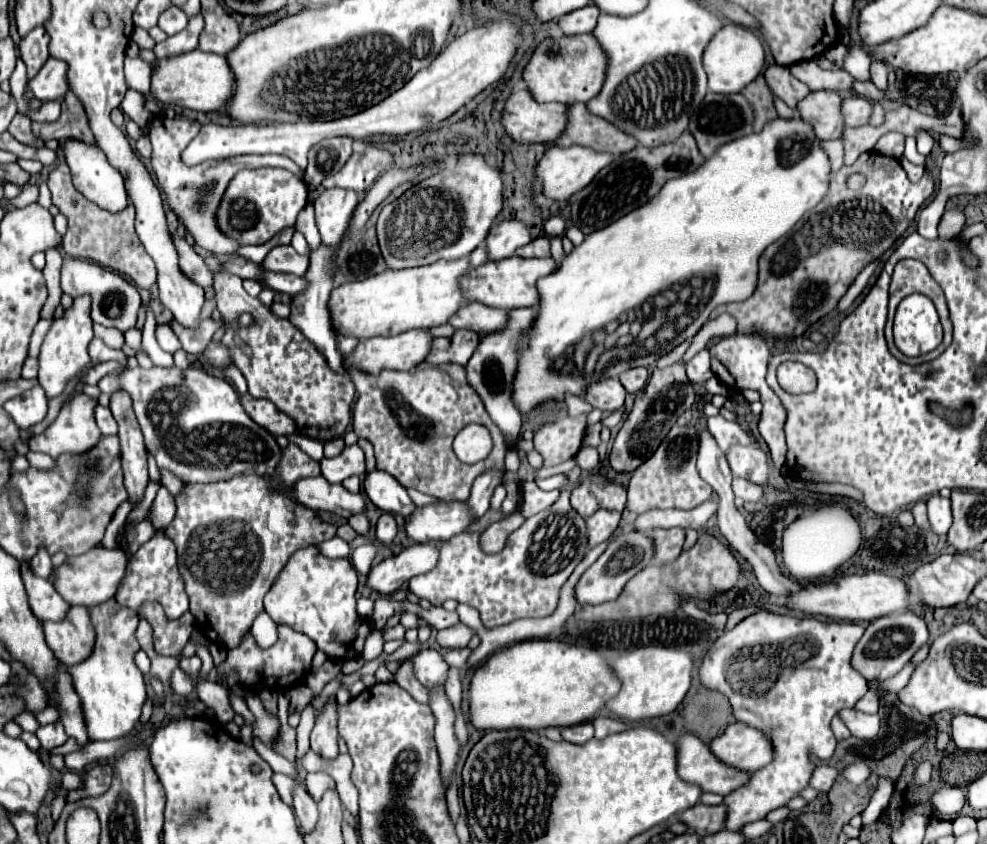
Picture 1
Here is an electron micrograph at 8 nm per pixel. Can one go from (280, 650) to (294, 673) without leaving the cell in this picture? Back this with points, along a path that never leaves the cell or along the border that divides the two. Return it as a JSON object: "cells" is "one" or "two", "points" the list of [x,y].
{"cells":"one","points":[[287,661]]}

